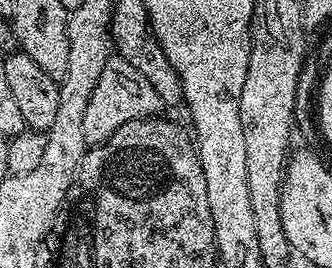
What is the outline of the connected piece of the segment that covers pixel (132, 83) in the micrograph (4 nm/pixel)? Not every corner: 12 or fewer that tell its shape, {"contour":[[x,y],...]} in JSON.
{"contour":[[113,57],[86,105],[88,145],[157,114],[150,81]]}

